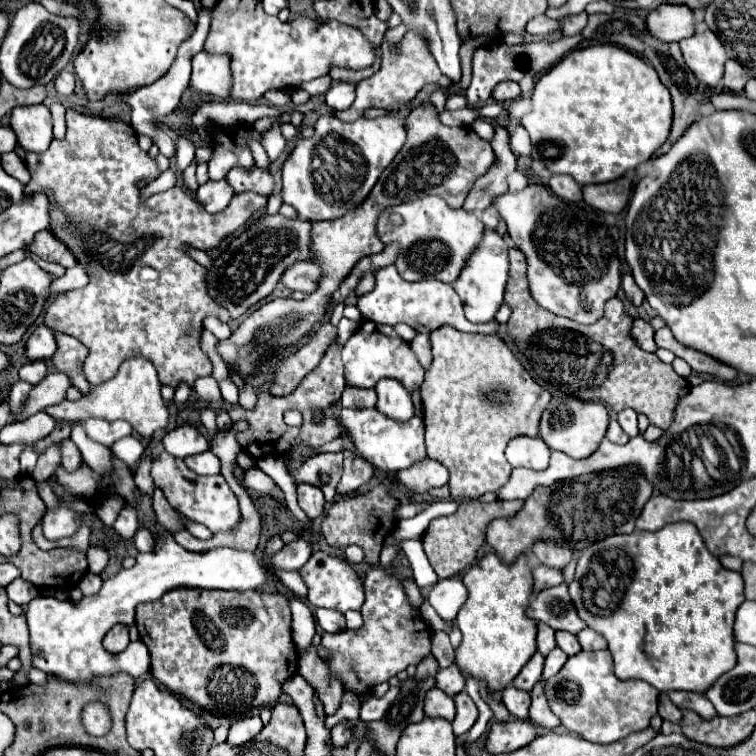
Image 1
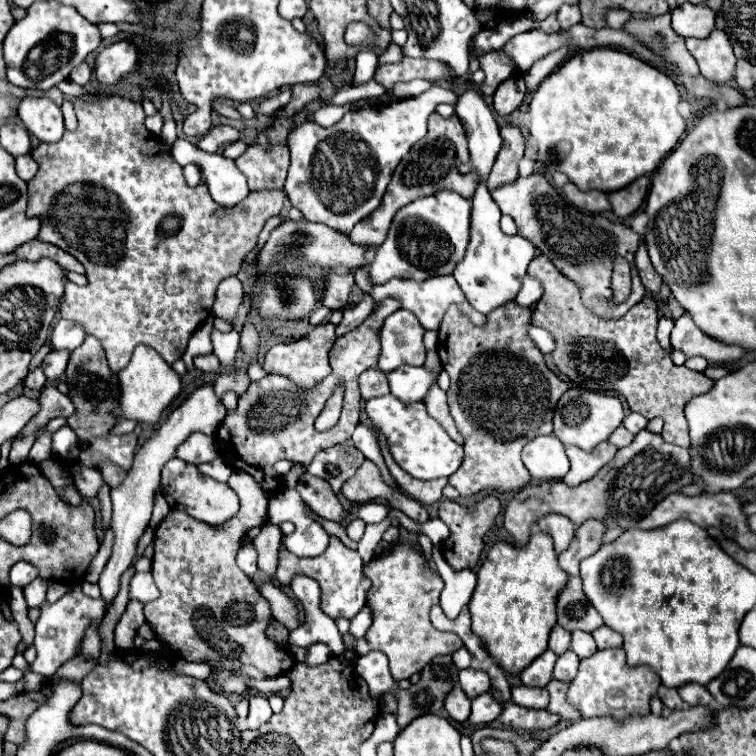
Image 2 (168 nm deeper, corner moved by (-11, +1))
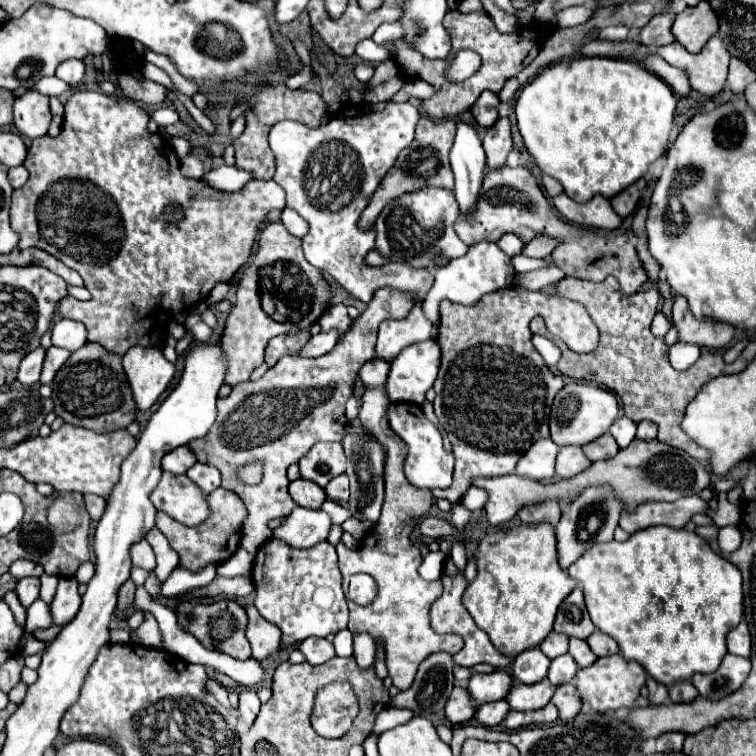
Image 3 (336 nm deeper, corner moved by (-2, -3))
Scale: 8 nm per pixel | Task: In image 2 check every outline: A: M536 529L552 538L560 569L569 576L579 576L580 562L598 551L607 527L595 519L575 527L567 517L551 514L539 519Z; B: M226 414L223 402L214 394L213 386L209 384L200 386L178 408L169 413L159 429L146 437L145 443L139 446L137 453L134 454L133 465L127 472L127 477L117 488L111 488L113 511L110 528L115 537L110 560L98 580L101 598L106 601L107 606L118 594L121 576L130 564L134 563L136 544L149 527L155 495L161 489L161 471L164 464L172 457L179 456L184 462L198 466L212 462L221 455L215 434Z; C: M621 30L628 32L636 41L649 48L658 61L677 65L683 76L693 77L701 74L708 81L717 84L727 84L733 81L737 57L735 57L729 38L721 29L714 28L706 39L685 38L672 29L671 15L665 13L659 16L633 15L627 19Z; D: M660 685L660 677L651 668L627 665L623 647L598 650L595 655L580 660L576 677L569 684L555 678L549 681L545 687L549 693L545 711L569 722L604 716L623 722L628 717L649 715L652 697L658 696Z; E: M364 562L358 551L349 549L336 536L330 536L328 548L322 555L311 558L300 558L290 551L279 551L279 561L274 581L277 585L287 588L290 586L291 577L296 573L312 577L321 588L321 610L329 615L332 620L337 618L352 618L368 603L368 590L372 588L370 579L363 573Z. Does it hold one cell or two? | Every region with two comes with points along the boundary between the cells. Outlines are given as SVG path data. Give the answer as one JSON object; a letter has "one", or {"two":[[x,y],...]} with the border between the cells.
{"A":{"two":[[576,527],[571,543],[557,554]]},"B":{"two":[[214,436],[201,431],[193,431],[176,448],[175,455]]},"C":{"two":[[685,38],[685,46],[700,73]]},"D":{"two":[[568,684],[565,697],[581,717]]},"E":"one"}

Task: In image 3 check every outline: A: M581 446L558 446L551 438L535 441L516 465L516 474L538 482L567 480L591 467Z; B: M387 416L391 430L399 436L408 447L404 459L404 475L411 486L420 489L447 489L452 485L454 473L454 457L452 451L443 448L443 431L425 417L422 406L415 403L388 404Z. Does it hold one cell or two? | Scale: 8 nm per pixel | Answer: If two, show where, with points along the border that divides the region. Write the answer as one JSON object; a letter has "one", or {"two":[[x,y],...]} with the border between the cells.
{"A":{"two":[[560,446],[555,457],[554,474],[556,478]]},"B":"one"}

